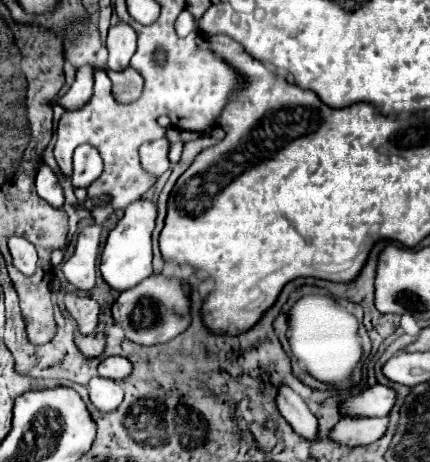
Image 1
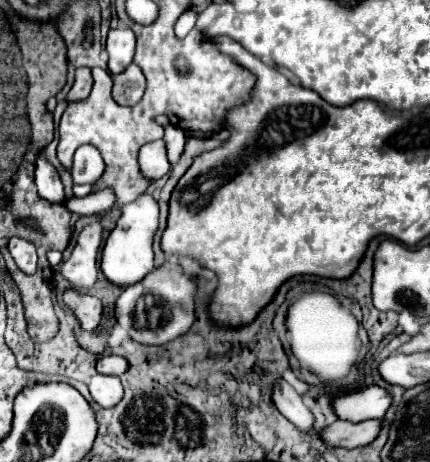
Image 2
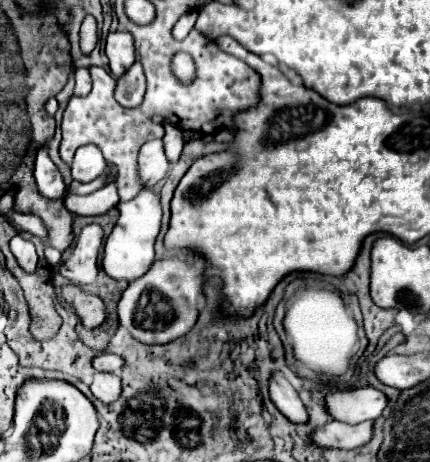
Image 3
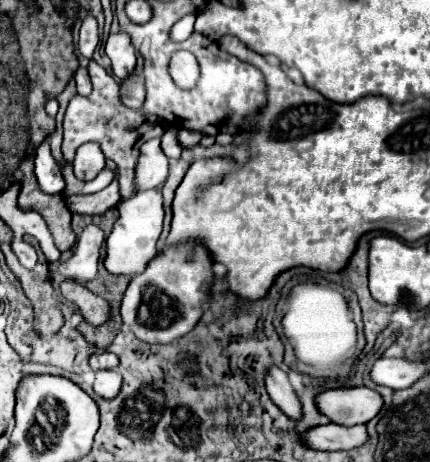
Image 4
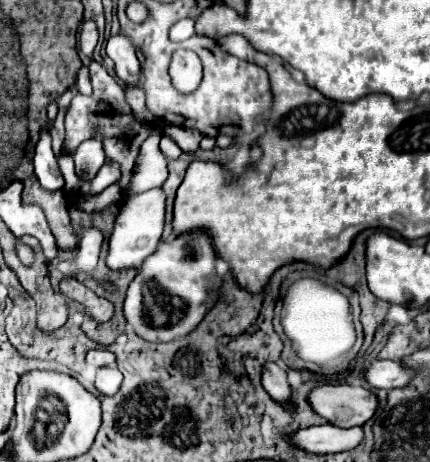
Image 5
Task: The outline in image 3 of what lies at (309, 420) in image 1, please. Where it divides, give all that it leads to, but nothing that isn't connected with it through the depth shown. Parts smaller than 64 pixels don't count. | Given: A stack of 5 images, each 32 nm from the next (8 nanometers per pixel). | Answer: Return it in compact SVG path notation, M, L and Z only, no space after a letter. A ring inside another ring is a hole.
M276 372L270 380L270 398L288 420L294 424L308 424L308 410L282 372Z

